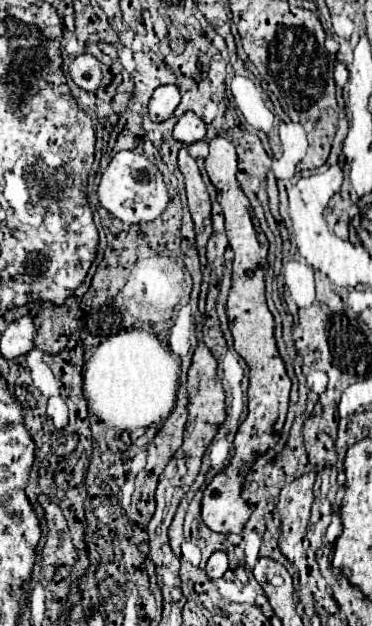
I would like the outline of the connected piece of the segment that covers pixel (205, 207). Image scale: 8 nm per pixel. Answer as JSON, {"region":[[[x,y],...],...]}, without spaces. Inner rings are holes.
{"region":[[[181,147],[177,167],[185,177],[185,187],[187,187],[187,199],[189,199],[189,211],[195,221],[195,233],[197,233],[197,249],[205,253],[205,245],[213,233],[211,227],[211,201],[209,201],[209,191],[201,179],[201,173],[197,169],[195,159],[189,155],[187,147]]]}

